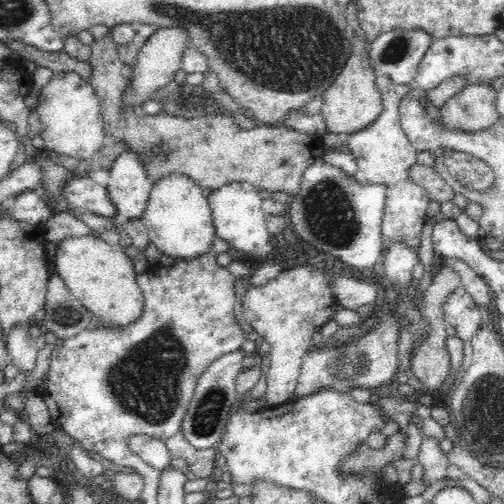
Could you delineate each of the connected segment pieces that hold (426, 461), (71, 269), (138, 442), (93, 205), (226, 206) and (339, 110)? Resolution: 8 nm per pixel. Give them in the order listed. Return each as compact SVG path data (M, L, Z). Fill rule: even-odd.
M423 437L421 447L417 456L416 463L424 468L424 474L421 478L430 486L438 480L446 477L446 470L450 464L450 456L441 451L437 438Z
M100 236L68 237L56 244L56 261L52 267L74 298L99 320L104 328L124 328L140 318L144 310L144 296L134 271L134 265L124 247L110 244Z
M130 436L128 438L128 447L130 451L138 455L144 462L162 471L173 457L164 440L159 438L150 438L149 436Z
M73 175L68 178L62 188L62 198L64 197L72 207L93 212L104 218L117 216L116 207L112 199L108 198L108 189L88 176Z
M248 182L224 184L207 197L212 209L215 236L225 240L229 248L235 248L252 256L255 261L274 258L277 253L276 240L271 236L266 224L267 203L260 197L258 190Z
M361 32L351 37L351 51L346 64L340 70L336 81L322 96L323 105L320 114L324 117L327 130L334 134L353 135L354 132L371 125L383 108L382 95L376 85L376 71L372 67L372 61L370 61L368 54L369 44L369 40Z

